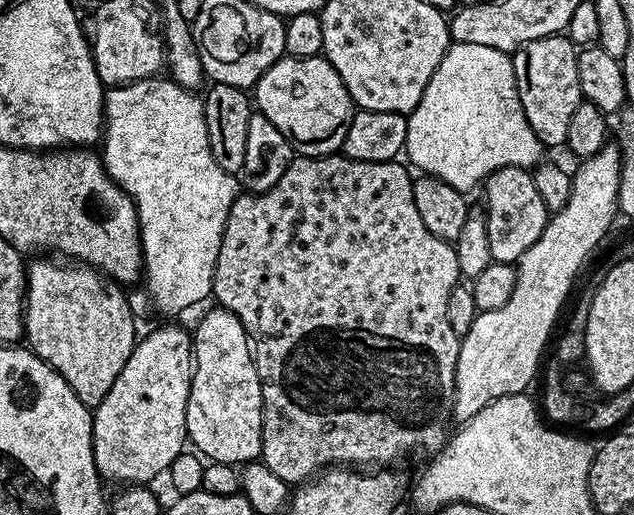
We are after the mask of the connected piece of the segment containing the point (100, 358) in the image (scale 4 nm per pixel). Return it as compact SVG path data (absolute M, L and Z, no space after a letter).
M35 261L27 265L27 299L23 307L25 341L31 352L69 383L83 405L94 407L109 395L109 387L117 383L121 367L125 367L129 355L135 350L135 313L123 294L122 284L90 265L59 261Z

